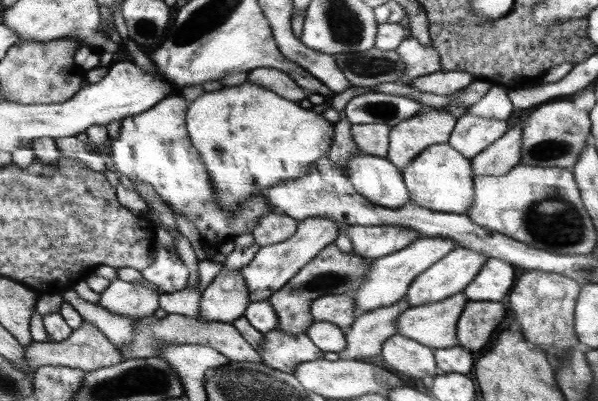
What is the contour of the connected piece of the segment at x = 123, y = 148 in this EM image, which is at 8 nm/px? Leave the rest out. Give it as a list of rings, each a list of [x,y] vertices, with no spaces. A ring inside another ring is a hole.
[[[174,93],[161,100],[154,109],[147,110],[146,113],[121,119],[122,127],[119,136],[111,143],[111,154],[113,154],[111,159],[113,163],[110,167],[118,176],[123,175],[131,181],[138,180],[151,184],[155,192],[164,200],[164,203],[174,212],[173,214],[179,213],[181,217],[193,222],[202,236],[202,241],[205,241],[209,248],[216,250],[219,254],[220,246],[227,244],[227,242],[234,242],[242,234],[251,233],[259,218],[267,213],[277,213],[277,210],[274,209],[274,206],[268,204],[262,191],[248,198],[236,212],[230,212],[230,210],[223,210],[218,207],[211,177],[209,177],[209,173],[207,173],[207,169],[203,165],[199,151],[191,144],[186,129],[185,114],[187,114],[189,105],[181,96]]]

